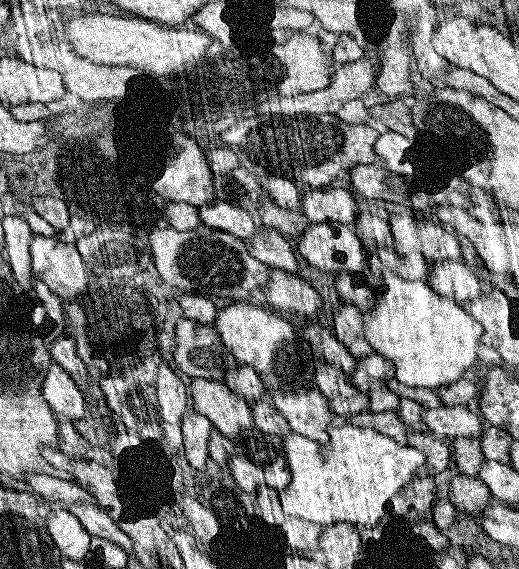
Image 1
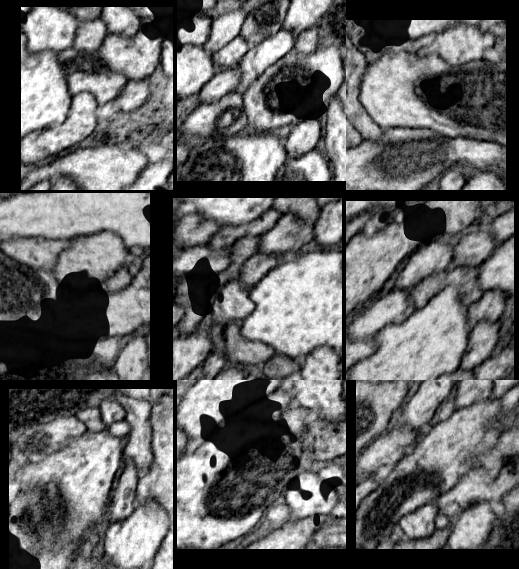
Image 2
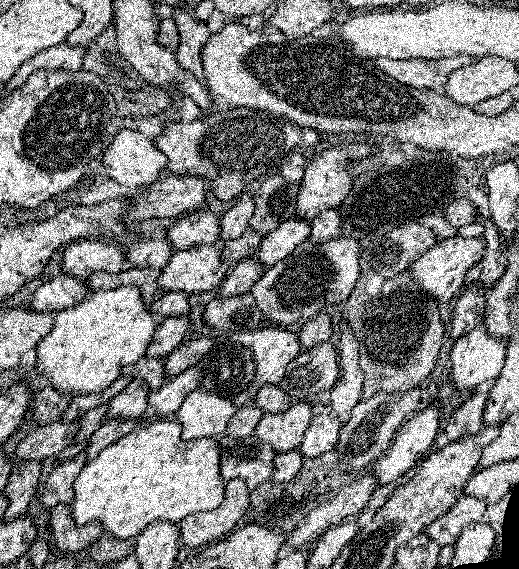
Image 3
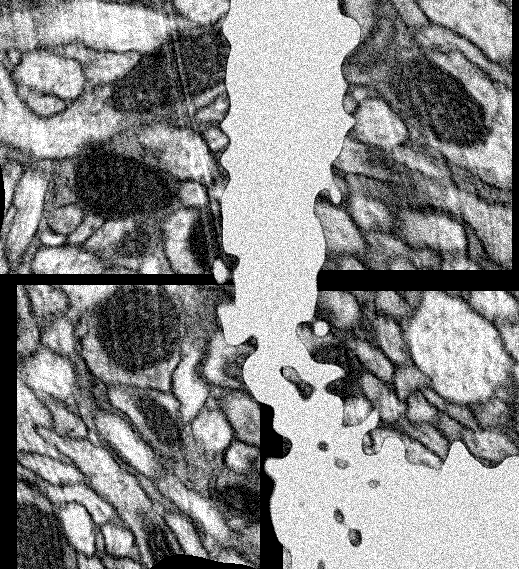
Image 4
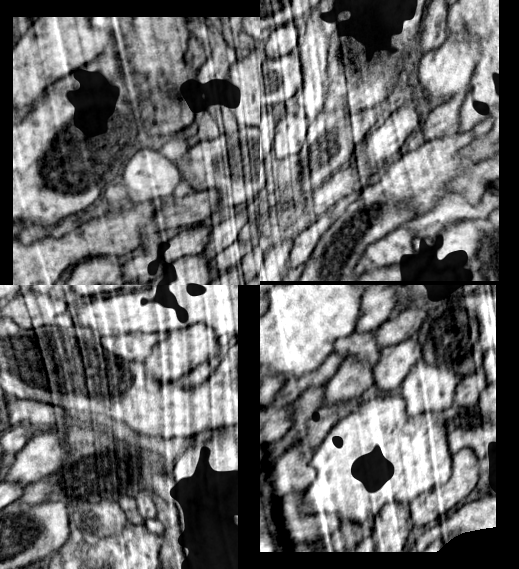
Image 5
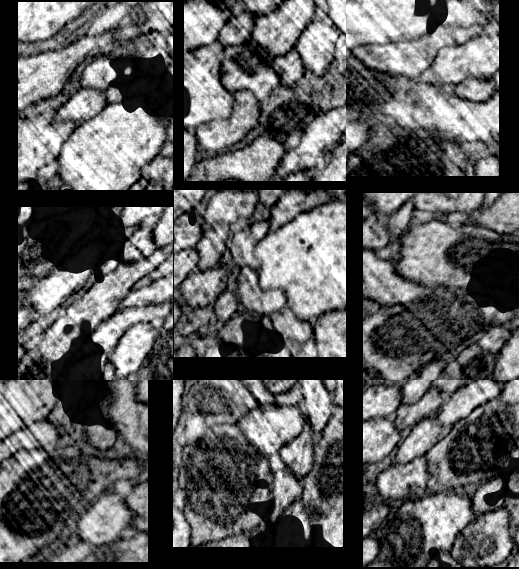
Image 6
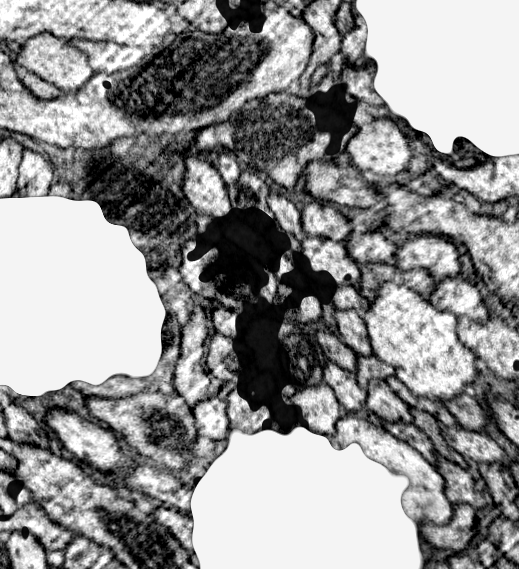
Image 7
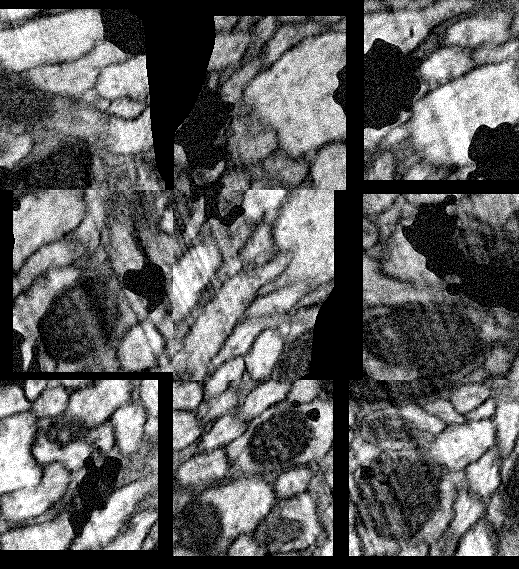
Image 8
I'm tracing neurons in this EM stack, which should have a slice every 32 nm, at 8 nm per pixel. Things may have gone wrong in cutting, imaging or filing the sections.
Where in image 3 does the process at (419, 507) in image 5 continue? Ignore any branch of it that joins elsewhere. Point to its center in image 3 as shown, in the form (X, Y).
(200, 528)

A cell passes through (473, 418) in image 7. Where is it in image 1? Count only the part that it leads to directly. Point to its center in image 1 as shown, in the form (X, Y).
(458, 392)

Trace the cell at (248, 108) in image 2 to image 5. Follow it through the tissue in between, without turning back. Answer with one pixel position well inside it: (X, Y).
(22, 532)

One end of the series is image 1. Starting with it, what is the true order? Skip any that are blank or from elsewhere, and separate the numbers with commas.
1, 8, 6, 4, 3, 7, 5, 2

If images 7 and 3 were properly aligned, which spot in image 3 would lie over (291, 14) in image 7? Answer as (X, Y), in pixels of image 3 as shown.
(222, 30)

